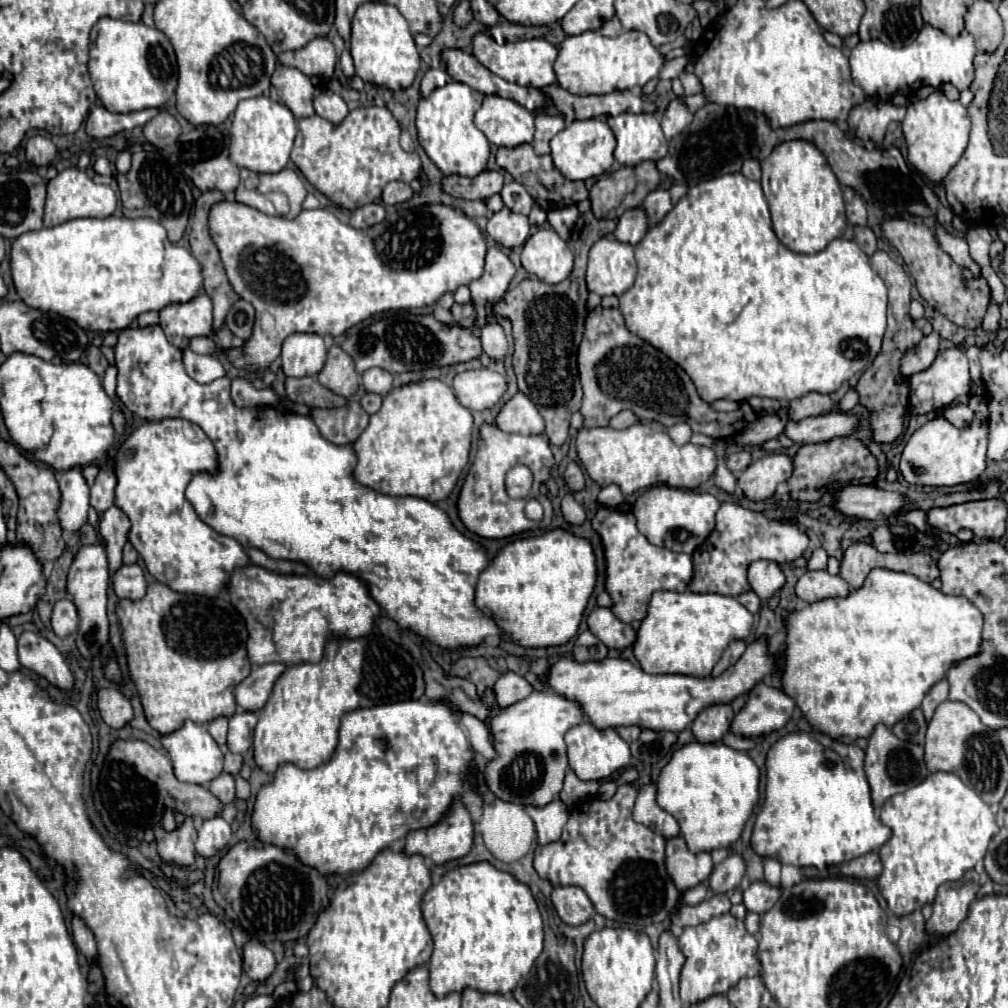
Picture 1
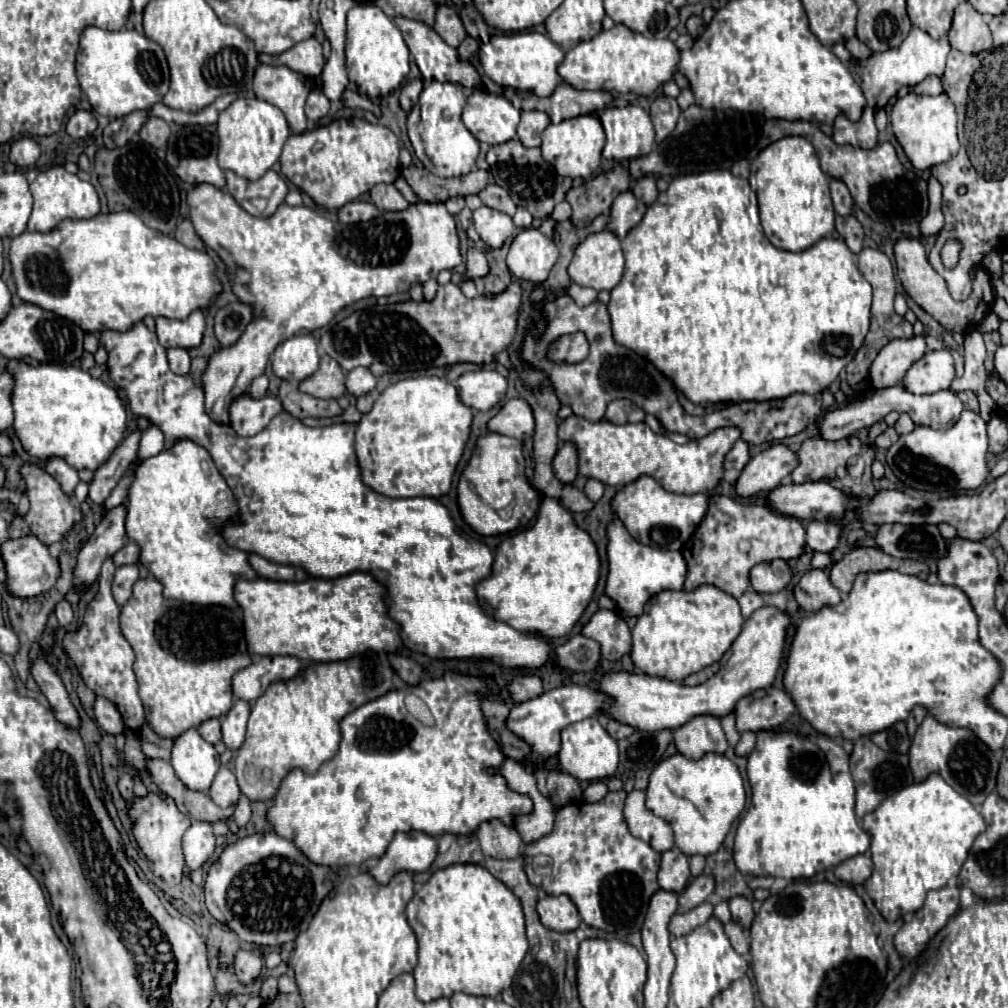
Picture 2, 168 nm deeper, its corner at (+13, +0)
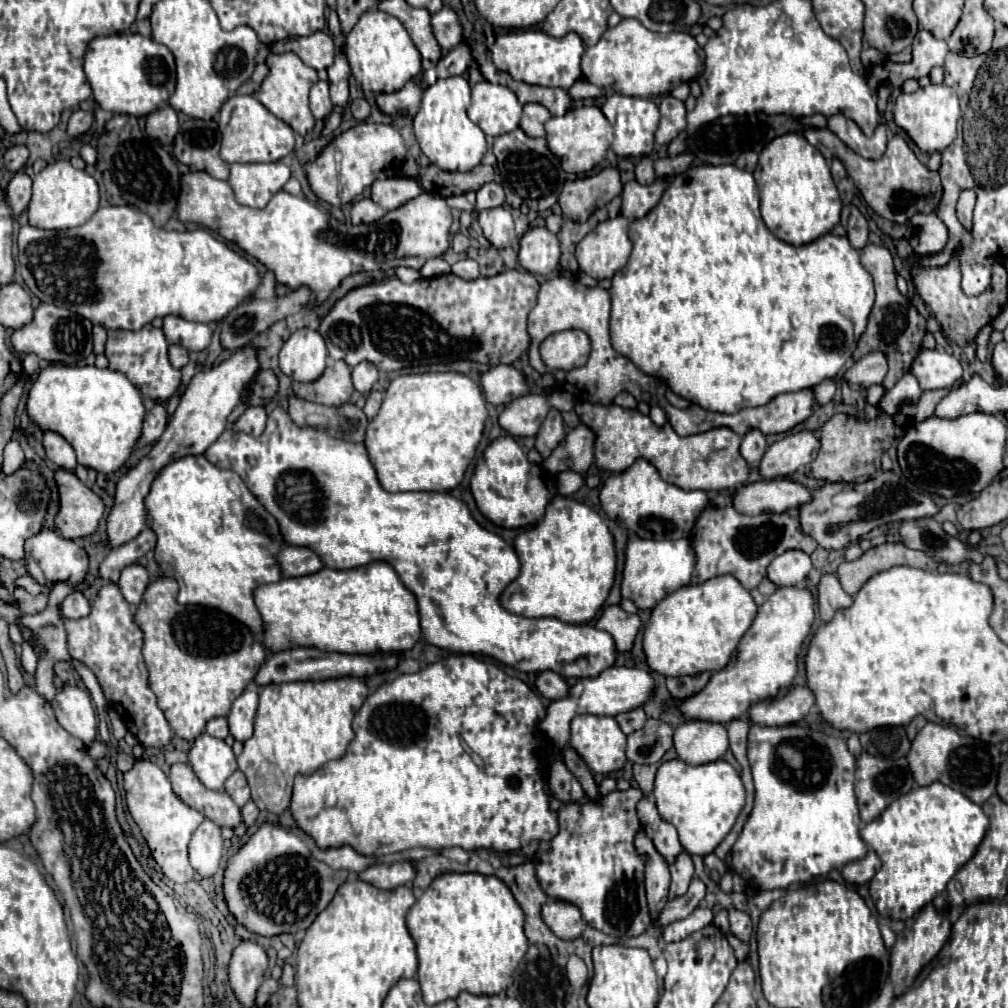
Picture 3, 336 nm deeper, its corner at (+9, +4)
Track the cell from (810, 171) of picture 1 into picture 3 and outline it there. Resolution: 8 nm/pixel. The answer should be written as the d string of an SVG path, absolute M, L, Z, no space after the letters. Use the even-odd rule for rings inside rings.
M790 132L774 138L760 152L754 178L760 190L762 220L780 240L792 246L804 246L828 234L840 222L842 202L830 174L830 164L804 136Z

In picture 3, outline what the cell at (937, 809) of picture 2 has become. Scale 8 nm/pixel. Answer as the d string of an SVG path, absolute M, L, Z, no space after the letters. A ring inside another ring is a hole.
M942 782L912 788L876 820L864 824L860 836L882 860L880 872L870 882L870 896L880 916L906 920L920 912L974 856L986 828L988 816L982 808Z

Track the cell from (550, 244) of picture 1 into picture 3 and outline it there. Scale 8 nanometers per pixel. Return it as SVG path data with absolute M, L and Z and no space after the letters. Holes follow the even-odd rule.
M532 228L520 238L518 264L540 276L548 276L558 268L562 248L556 234L548 228Z

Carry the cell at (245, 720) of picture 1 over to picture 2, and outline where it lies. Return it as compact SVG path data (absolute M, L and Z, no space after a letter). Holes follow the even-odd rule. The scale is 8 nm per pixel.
M236 700L230 712L222 720L222 742L230 750L238 750L244 742L246 722L250 716L250 704L246 700Z

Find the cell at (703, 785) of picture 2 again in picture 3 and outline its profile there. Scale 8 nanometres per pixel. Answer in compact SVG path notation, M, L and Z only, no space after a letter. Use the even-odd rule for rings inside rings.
M680 758L662 762L656 772L654 796L660 816L674 824L688 854L710 854L726 838L746 802L746 790L736 768L726 760L690 766Z

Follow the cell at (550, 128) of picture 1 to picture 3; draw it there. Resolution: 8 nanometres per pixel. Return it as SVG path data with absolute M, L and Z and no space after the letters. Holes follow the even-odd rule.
M524 104L524 114L520 120L520 128L532 136L532 138L542 138L546 136L544 124L548 122L552 114L542 106L542 104Z

